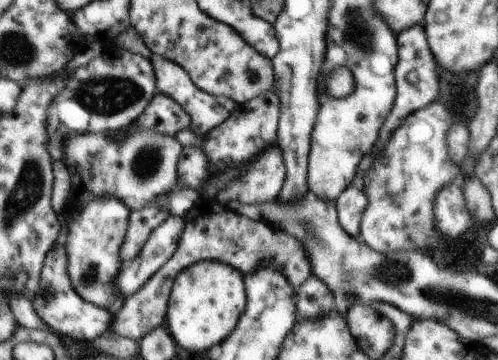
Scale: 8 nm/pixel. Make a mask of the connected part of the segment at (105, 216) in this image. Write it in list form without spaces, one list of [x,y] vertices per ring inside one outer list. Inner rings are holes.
[[[112,199],[112,201],[90,203],[74,215],[70,223],[68,239],[63,240],[68,251],[66,267],[72,289],[84,301],[104,307],[111,315],[116,315],[125,301],[116,289],[116,277],[123,265],[120,261],[120,247],[124,243],[129,216],[130,211],[122,205],[122,201]]]

